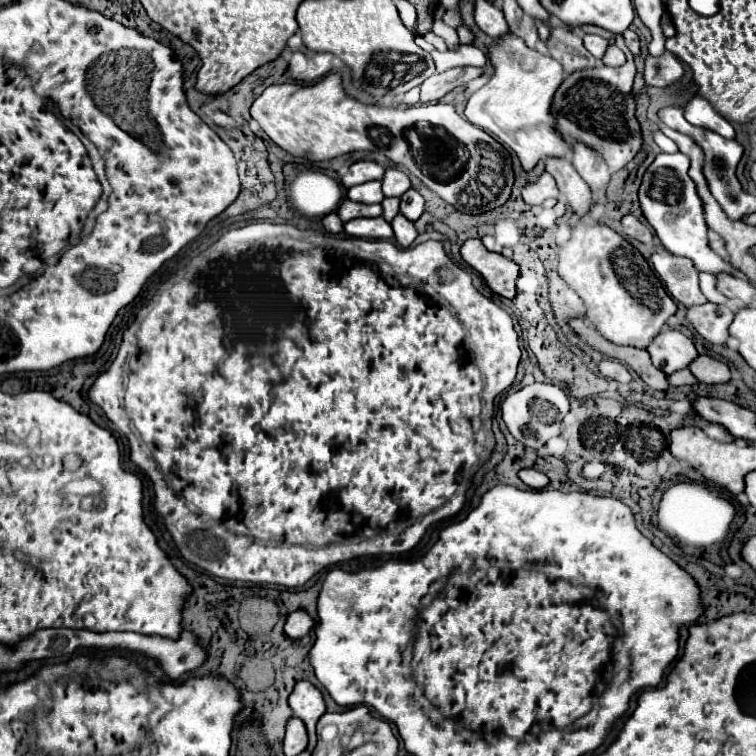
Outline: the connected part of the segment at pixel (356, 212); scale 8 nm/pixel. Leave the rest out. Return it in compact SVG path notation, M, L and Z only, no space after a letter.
M342 199L340 207L338 207L338 217L346 223L350 219L356 217L378 217L382 215L382 207L380 205L366 205L366 203L356 203L350 199Z

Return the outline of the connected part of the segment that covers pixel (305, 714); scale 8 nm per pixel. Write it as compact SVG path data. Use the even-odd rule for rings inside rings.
M298 681L290 695L290 707L294 711L294 717L298 717L306 723L306 729L310 735L308 749L312 751L316 745L316 723L326 711L320 689L314 687L310 681Z

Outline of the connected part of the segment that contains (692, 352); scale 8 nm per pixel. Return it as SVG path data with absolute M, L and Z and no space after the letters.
M672 329L660 331L650 341L646 351L650 353L654 367L664 371L666 375L688 367L690 359L698 357L698 351L696 351L694 343L690 341L690 337L686 337L680 331L672 331Z

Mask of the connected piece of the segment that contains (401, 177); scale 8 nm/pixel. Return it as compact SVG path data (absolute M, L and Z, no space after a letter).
M386 169L382 177L382 191L386 197L402 197L410 189L410 179L400 169Z

